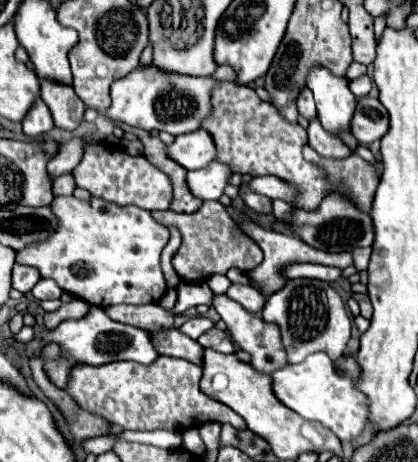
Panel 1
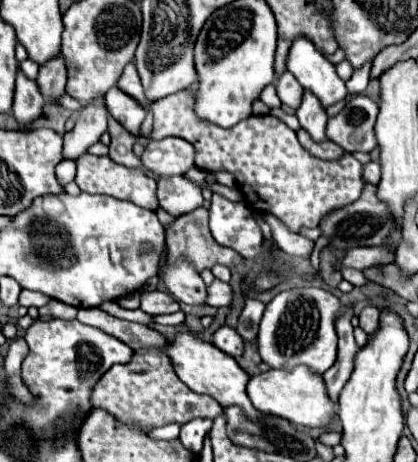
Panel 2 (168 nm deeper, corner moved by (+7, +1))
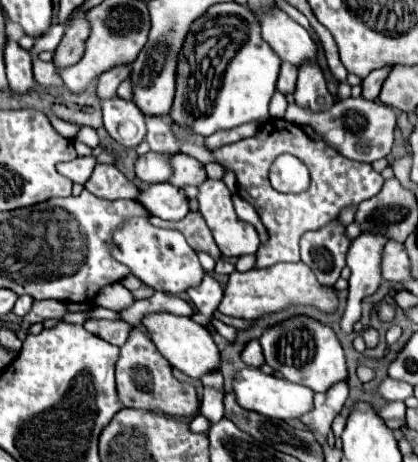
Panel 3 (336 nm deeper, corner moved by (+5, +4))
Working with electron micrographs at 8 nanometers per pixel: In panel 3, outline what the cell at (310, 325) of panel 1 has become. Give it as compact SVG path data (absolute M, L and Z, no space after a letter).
M293 315L291 319L285 319L277 325L271 325L263 331L259 339L265 355L265 363L271 365L275 371L279 371L289 381L301 383L311 387L315 393L327 391L333 383L347 377L347 365L343 347L335 335L335 331L309 317L309 315Z

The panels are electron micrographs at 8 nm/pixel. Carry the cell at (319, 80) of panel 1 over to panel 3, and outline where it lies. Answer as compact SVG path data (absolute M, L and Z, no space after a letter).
M277 7L269 15L261 11L257 11L257 15L261 19L263 39L273 47L281 61L287 61L295 67L305 65L305 61L313 61L315 65L319 65L317 45L299 23L289 19Z

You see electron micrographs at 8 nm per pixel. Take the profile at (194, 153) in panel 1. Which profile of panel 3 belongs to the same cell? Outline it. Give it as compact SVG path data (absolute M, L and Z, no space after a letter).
M149 151L135 163L135 173L143 183L163 183L171 179L171 157L169 153Z

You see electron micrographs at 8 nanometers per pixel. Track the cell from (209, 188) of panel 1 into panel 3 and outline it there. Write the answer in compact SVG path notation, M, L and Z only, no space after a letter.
M155 183L147 185L139 199L137 199L151 215L169 219L169 221L181 221L189 213L189 201L181 187L175 187L171 183Z

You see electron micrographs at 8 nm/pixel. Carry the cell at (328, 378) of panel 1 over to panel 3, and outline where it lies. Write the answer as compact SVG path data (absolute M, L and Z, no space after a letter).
M245 367L235 375L235 395L237 395L237 403L249 411L257 411L265 417L271 419L299 419L303 417L303 413L311 411L313 405L313 389L307 389L305 385L297 385L293 381L287 381L283 377L275 377L275 375L267 375L261 369L255 367Z

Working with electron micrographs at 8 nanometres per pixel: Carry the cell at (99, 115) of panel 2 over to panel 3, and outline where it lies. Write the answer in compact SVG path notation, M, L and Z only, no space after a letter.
M117 67L117 69L111 69L107 73L103 73L103 77L97 79L97 97L99 101L105 101L105 99L113 99L117 95L117 87L119 83L129 75L129 69L127 67Z

